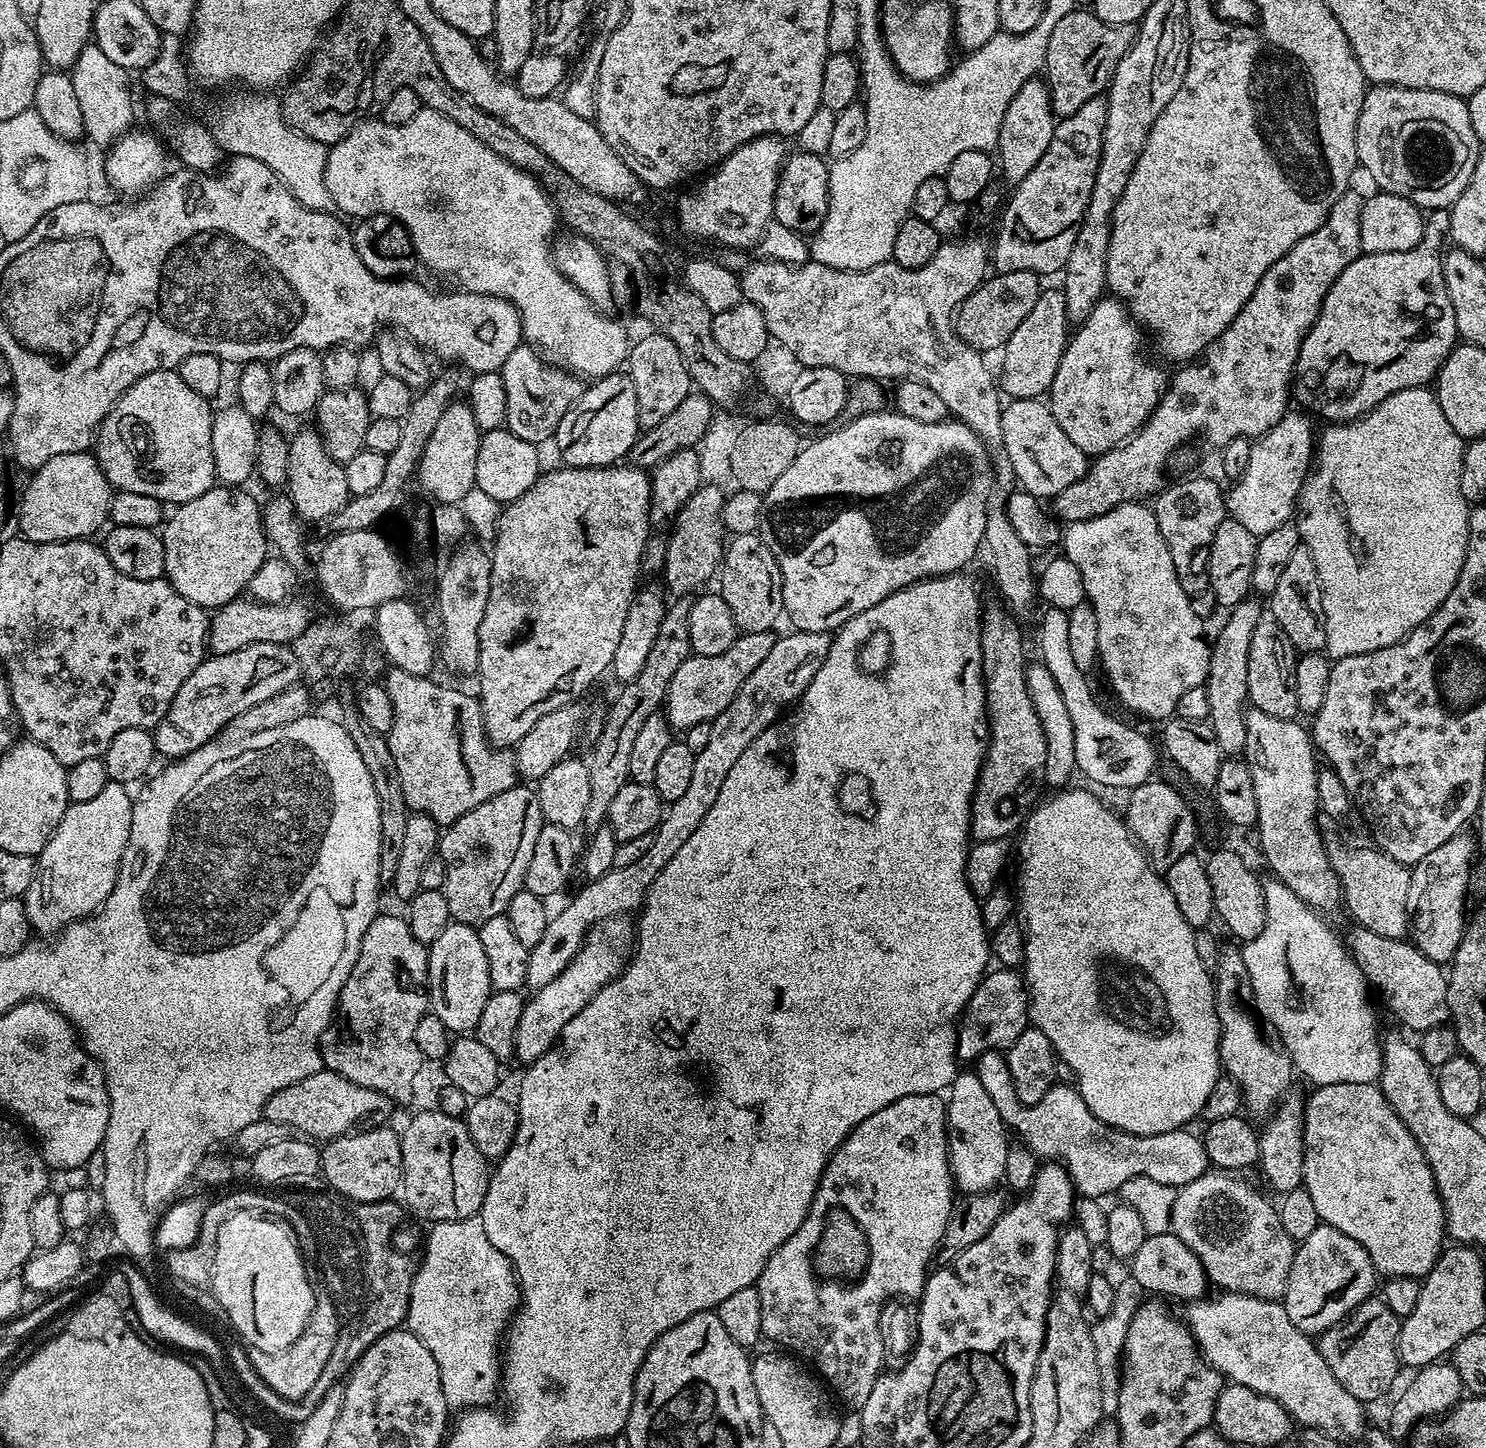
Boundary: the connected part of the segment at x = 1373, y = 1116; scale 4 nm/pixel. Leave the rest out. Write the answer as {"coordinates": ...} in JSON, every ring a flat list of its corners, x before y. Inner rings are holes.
{"coordinates":[[1375,1083,1331,1084,1330,1086,1319,1086,1313,1092,1316,1093,1312,1097,1310,1095,1307,1097,1304,1108,1304,1182,1302,1186,1314,1202,1314,1210,1318,1210,1323,1223,1334,1226,1334,1230,1342,1230,1342,1234,1354,1238,1354,1242,1362,1245,1366,1254,1370,1254,1372,1264,1381,1277,1415,1276,1423,1278,1427,1276,1429,1270,1436,1265,1436,1259,1439,1258,1445,1247,1446,1229,1442,1198,1436,1189,1434,1174,1426,1162,1426,1154,1422,1154,1422,1146,1418,1146,1414,1134,1410,1134,1410,1130,1406,1128,1402,1118,1398,1118,1398,1114,1394,1114,1390,1102,1386,1102,1382,1090]]}

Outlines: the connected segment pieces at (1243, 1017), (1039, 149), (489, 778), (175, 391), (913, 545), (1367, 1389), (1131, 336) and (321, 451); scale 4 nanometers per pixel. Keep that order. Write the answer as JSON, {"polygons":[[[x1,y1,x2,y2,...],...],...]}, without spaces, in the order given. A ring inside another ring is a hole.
{"polygons":[[[1216,1000,1216,1013,1221,1026,1220,1062,1223,1071,1240,1084,1245,1111,1248,1110,1253,1119,1264,1120,1275,1111,1281,1098,1289,1091,1296,1071,1292,1056,1281,1045,1268,1042,1247,1012,1247,1007,1239,1002,1222,1004,1222,1000]],[[1033,78,1010,98,1010,106,1006,106,1006,118,1002,118,1002,130,998,153,998,168,1004,171,1004,176,1009,180,1009,185,1015,186,1038,166,1038,158,1046,154,1046,146,1050,146,1050,138,1054,138,1057,116,1052,112,1052,103,1048,93,1048,85,1043,79]],[[389,667,387,671,382,677,382,683,394,706,394,726,390,726,386,735,390,754,394,754,394,763,398,765,402,794,413,813,421,812,432,818,436,824,447,826,462,818,462,814,474,810,474,806,482,806,482,802,486,802,491,796,517,787,515,755,489,742,484,729,484,712,480,708,479,699,473,693,471,696,468,692,447,688,428,676,406,674,406,670]],[[158,370,138,378,116,399,112,409,100,424,94,437,94,455,100,469,106,474,113,489,130,494,150,494,165,505,185,504,198,494,206,494,217,483,214,470,214,454,210,450,210,430,214,408,205,397,194,394,186,382,182,382,179,371]],[[885,410,885,411,882,411,882,412,871,412,871,413,870,413,870,414,868,414,868,415,866,415,866,416,858,416,858,417,855,417,855,418,852,418,852,419,849,419,849,420,848,420,848,421,847,421,847,422,848,422,848,423,849,423,849,424,848,424,848,425,846,425,846,426,845,426,845,428,836,428,836,427,833,427,833,428,832,428,832,429,831,429,831,430,828,430,828,431,832,431,832,430,833,430,833,432,828,432,828,433,826,433,826,434,825,434,825,436,820,436,820,437,818,437,818,438,817,438,817,440,816,440,816,441,814,441,814,442,813,442,813,444,808,444,808,443,805,443,805,444,804,444,804,445,803,445,803,447,801,447,801,449,800,449,800,453,799,453,799,454,798,454,798,458,794,458,794,462,790,462,790,467,789,467,789,468,787,468,787,470,786,470,786,471,785,471,785,472,784,472,784,473,782,473,782,474,781,474,781,476,779,476,779,478,778,478,778,482,774,482,774,486,770,486,770,487,769,487,769,488,768,488,768,491,767,491,767,492,765,492,765,493,763,493,763,498,764,498,764,523,763,523,763,525,762,525,762,535,763,535,763,537,764,537,764,541,766,541,766,542,767,542,767,543,768,543,768,545,769,545,769,546,770,546,770,550,771,550,771,551,772,551,772,553,773,553,773,554,774,554,774,558,775,558,775,559,776,559,776,561,777,561,777,562,778,562,778,566,779,566,779,567,780,567,780,569,781,569,781,570,782,570,782,598,783,598,783,599,784,599,784,610,785,610,785,613,786,613,786,616,787,616,787,619,789,619,789,618,790,618,790,619,792,619,792,625,791,625,791,627,792,627,792,628,793,628,793,629,795,629,795,631,797,631,797,632,827,632,827,633,829,633,829,634,832,634,832,633,835,633,835,632,836,632,836,631,837,631,837,630,839,630,839,629,840,629,840,628,841,628,841,627,842,627,842,626,843,626,843,624,845,624,845,623,846,623,846,622,850,622,850,618,854,618,854,617,855,617,855,616,857,616,857,615,858,615,858,614,862,614,862,610,870,610,870,606,878,606,878,602,882,602,882,601,883,601,883,600,884,600,884,599,886,599,886,597,888,597,888,596,889,596,889,595,890,595,890,594,894,594,894,593,895,593,895,592,897,592,897,591,898,591,898,590,902,590,902,589,903,589,903,588,905,588,905,587,906,587,906,586,910,586,910,585,911,585,911,584,917,584,917,583,918,583,918,582,919,582,919,581,920,581,920,580,929,580,929,578,931,578,931,577,932,577,932,576,950,576,950,575,953,575,953,574,956,574,956,573,959,573,959,572,960,572,960,571,961,571,961,570,964,570,964,569,967,569,967,568,964,568,964,567,966,567,966,566,967,566,967,564,968,564,968,563,970,563,970,562,971,562,971,560,972,560,972,559,974,559,974,558,975,558,975,556,976,556,976,551,977,551,977,552,978,552,978,553,979,553,979,552,980,552,980,551,981,551,981,548,982,548,982,545,983,545,983,543,984,543,984,531,985,531,985,530,986,530,986,510,987,510,987,509,988,509,988,499,989,499,989,498,990,498,990,490,991,490,991,489,992,489,992,463,991,463,991,462,990,462,990,458,989,458,989,457,988,457,988,451,987,451,987,450,986,450,986,449,984,449,984,443,982,443,982,442,981,442,981,440,980,440,980,439,979,439,979,438,978,438,978,437,977,437,977,436,975,436,975,434,973,434,973,432,972,432,972,431,970,431,970,430,969,430,969,429,968,429,968,428,967,428,967,426,965,426,965,424,961,424,961,423,960,423,960,421,959,421,959,420,957,420,957,419,955,419,955,418,946,418,946,419,944,419,944,420,943,420,943,421,942,421,942,422,914,422,914,418,906,418,906,417,905,417,905,416,904,416,904,415,903,415,903,414,901,414,901,412,897,412,897,411,895,411,895,410]],[[1369,1298,1363,1300,1342,1323,1319,1333,1315,1341,1334,1378,1338,1378,1338,1382,1342,1382,1342,1386,1346,1386,1346,1390,1361,1402,1378,1399,1391,1386,1396,1371,1401,1371,1398,1350,1400,1322,1401,1317,1396,1316,1383,1299]],[[1105,298,1096,303,1090,318,1086,318,1084,323,1071,333,1068,345,1064,348,1058,374,1054,374,1050,389,1050,407,1067,438,1089,457,1100,456,1130,439,1135,432,1139,432,1162,398,1166,387,1166,372,1164,376,1158,365,1147,364,1143,360,1140,336,1142,337,1142,329,1133,320,1128,307,1121,300]],[[308,426,296,437,292,436,288,440,288,446,289,468,286,495,294,502,296,515,304,522,308,520,328,522,336,512,346,506,350,499,344,465,328,453,324,440,315,427]]]}

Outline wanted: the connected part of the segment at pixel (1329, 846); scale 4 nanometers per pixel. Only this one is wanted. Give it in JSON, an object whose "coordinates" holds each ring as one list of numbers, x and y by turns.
{"coordinates":[[1325,831,1323,833,1324,838,1324,849,1326,850,1326,854,1330,858,1330,866,1333,870,1336,871,1336,876,1340,880,1340,891,1342,893,1342,900,1343,903,1346,905,1348,904,1348,912,1350,915,1353,916,1355,923,1360,925,1363,928,1369,928,1370,930,1374,930,1378,934,1382,934,1386,938,1394,938,1395,940,1407,937,1410,932,1410,925,1408,922,1408,907,1406,906,1406,894,1410,890,1410,874,1412,873,1411,867,1407,864,1403,864,1402,862,1398,862,1394,858,1390,858,1390,854,1386,854,1385,852,1379,850,1371,850,1372,852,1367,852,1366,849,1360,848,1351,848,1350,845,1344,844,1344,840,1342,837,1339,836,1336,832,1328,832]]}

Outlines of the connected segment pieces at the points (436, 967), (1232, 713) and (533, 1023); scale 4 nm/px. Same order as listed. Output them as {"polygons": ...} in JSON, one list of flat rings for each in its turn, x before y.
{"polygons":[[[449,922,446,930,442,930,427,949,431,1015,442,1018,442,1026,446,1026,449,1033,475,1033,478,1017,493,993,490,966,486,966,486,950,482,950,479,931,471,924]],[[1249,598,1235,604,1227,613,1228,621,1220,628,1220,633,1210,644,1208,653,1208,679,1203,685,1206,690,1206,698,1210,698,1210,714,1208,723,1214,730,1218,739,1220,751,1227,757,1234,758,1243,753,1246,742,1245,714,1247,712,1246,701,1248,699,1248,686,1246,684,1246,662,1250,662,1250,638,1254,638,1254,628,1260,620,1265,619,1266,608,1259,604,1261,601]],[[627,915,610,916,606,920,600,920,588,932,588,938,584,945,574,954,570,966,554,978,554,982,548,982,546,986,535,989,524,1001,522,1018,518,1018,516,1027,515,1059,521,1060,524,1066,533,1064,542,1054,546,1054,557,1043,570,1018,578,1014,598,994,598,990,605,988,612,980,619,978,620,973,628,966,632,958,637,929,628,921]]]}

